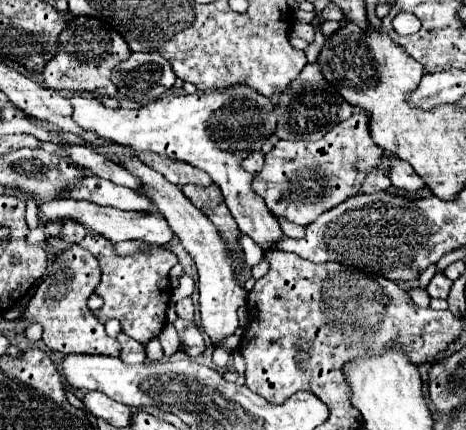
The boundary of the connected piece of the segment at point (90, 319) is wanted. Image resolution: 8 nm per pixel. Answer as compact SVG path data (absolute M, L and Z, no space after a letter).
M69 247L63 255L55 257L45 283L41 283L25 307L21 319L27 323L39 323L43 327L43 343L49 351L59 351L65 355L81 353L81 355L111 355L119 357L119 341L111 339L105 333L105 327L91 315L87 307L87 297L95 291L99 283L101 271L99 263L89 251L83 247Z

